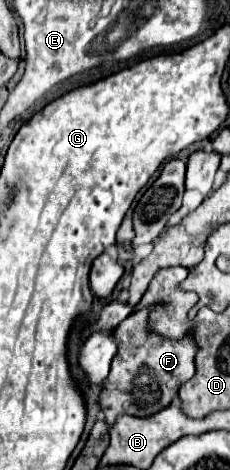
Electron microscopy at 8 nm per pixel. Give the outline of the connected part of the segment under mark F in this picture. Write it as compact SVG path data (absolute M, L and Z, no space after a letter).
M145 308L127 316L115 328L115 338L119 342L119 352L111 362L111 372L99 394L99 404L109 426L113 426L121 414L151 416L169 406L179 386L195 374L197 354L193 332L187 332L181 340L167 340L149 328L149 310Z

